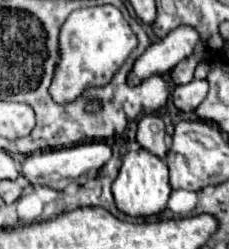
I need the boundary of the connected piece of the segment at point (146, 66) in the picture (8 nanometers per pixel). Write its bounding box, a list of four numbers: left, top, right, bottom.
[128,26,198,86]

